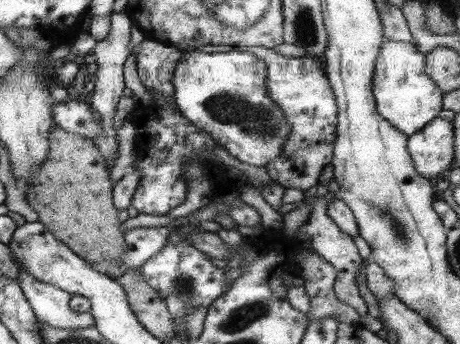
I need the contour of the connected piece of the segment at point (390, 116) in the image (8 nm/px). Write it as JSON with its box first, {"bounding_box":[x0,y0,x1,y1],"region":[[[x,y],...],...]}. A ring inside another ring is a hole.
{"bounding_box":[372,39,443,136],"region":[[[386,39],[380,44],[380,55],[376,59],[372,82],[377,112],[387,119],[396,130],[406,136],[422,131],[443,109],[443,91],[426,75],[426,55],[412,43]]]}

